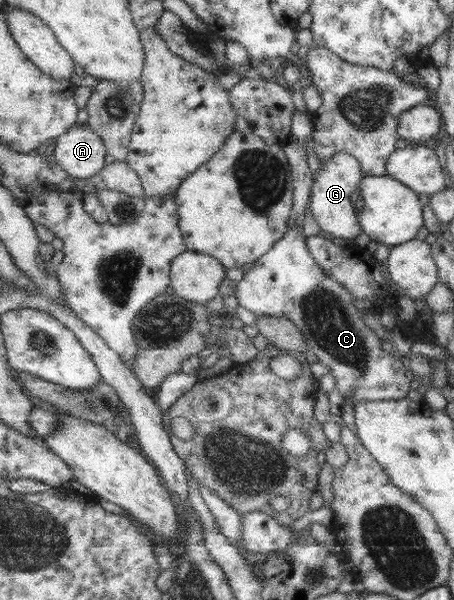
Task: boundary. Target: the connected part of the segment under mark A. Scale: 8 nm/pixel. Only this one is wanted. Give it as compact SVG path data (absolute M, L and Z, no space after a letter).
M88 124L74 125L71 129L68 129L66 134L59 136L55 144L53 150L55 162L73 177L83 179L95 177L107 165L106 154L109 153L104 145L103 138L96 134L96 131L93 131Z

